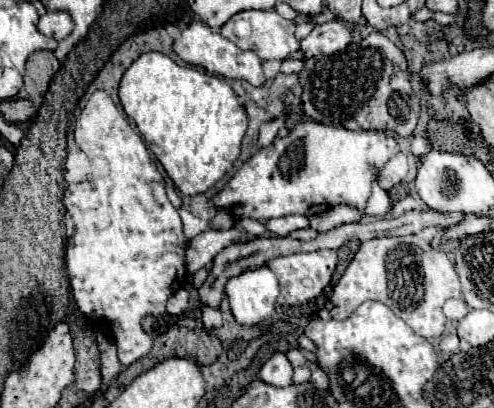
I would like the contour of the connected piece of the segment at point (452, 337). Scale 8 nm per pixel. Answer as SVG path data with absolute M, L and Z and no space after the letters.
M447 334L447 336L443 336L441 342L439 342L439 348L441 348L443 352L447 352L447 354L459 352L459 336L457 336L457 334Z

